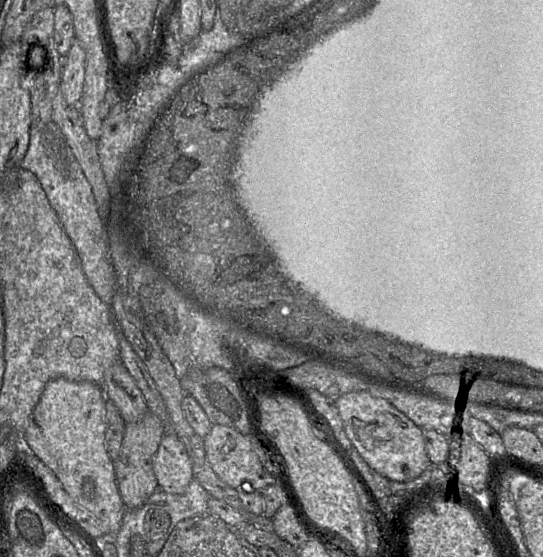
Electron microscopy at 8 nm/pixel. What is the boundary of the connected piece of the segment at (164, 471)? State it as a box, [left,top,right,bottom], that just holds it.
[153,431,194,495]

